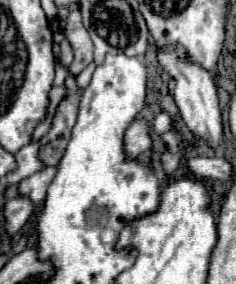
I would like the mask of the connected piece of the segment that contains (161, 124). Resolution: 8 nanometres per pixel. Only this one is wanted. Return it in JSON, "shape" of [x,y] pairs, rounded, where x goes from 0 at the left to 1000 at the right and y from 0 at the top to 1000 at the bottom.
{"shape":[[[682,394],[657,423],[648,423],[648,458],[665,465],[665,472],[699,472],[699,465],[716,465],[733,451],[733,415],[708,401],[708,394]]]}

